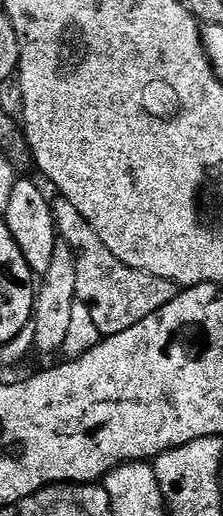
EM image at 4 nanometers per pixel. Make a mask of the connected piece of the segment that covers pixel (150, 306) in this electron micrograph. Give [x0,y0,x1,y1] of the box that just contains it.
[53,199,177,337]

